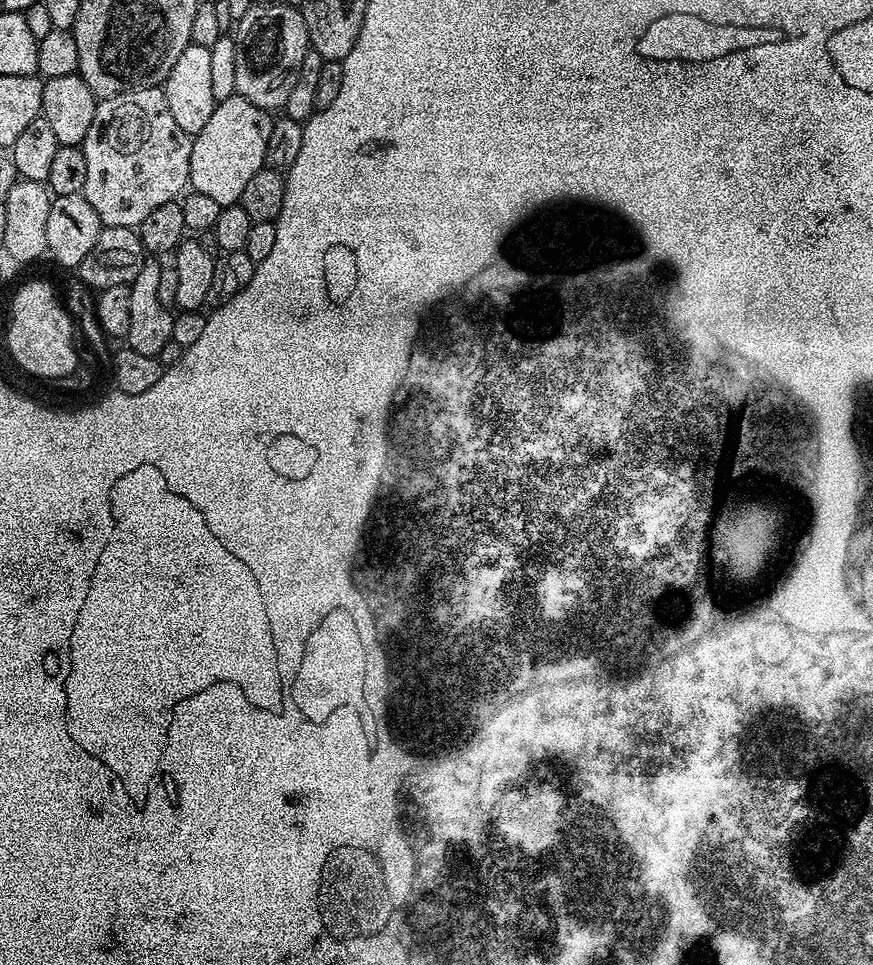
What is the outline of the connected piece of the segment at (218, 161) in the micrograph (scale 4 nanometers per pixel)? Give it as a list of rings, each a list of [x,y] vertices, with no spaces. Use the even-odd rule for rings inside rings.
[[[234,95],[219,101],[206,126],[192,137],[188,183],[191,191],[207,194],[222,206],[239,204],[250,178],[265,167],[266,142],[270,142],[273,117],[246,98]]]

